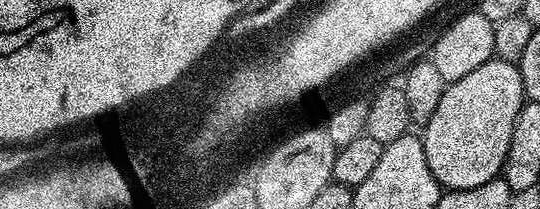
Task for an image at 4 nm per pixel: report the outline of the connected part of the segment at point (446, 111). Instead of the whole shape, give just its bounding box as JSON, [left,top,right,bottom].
[421,58,524,190]

